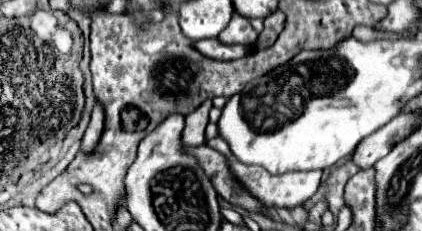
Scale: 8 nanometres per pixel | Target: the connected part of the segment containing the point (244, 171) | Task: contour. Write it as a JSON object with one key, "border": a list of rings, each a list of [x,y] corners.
{"border":[[[212,138],[206,142],[210,148],[218,150],[220,154],[224,154],[226,158],[226,164],[228,164],[228,170],[232,172],[234,180],[252,196],[256,198],[262,206],[268,206],[268,208],[292,208],[292,206],[300,206],[302,202],[306,202],[318,188],[320,184],[320,176],[322,172],[320,170],[308,170],[308,172],[286,172],[286,174],[278,174],[278,176],[272,176],[268,174],[264,168],[260,166],[244,166],[240,162],[236,162],[236,158],[232,158],[232,154],[228,152],[226,148],[226,142],[222,138]]]}

